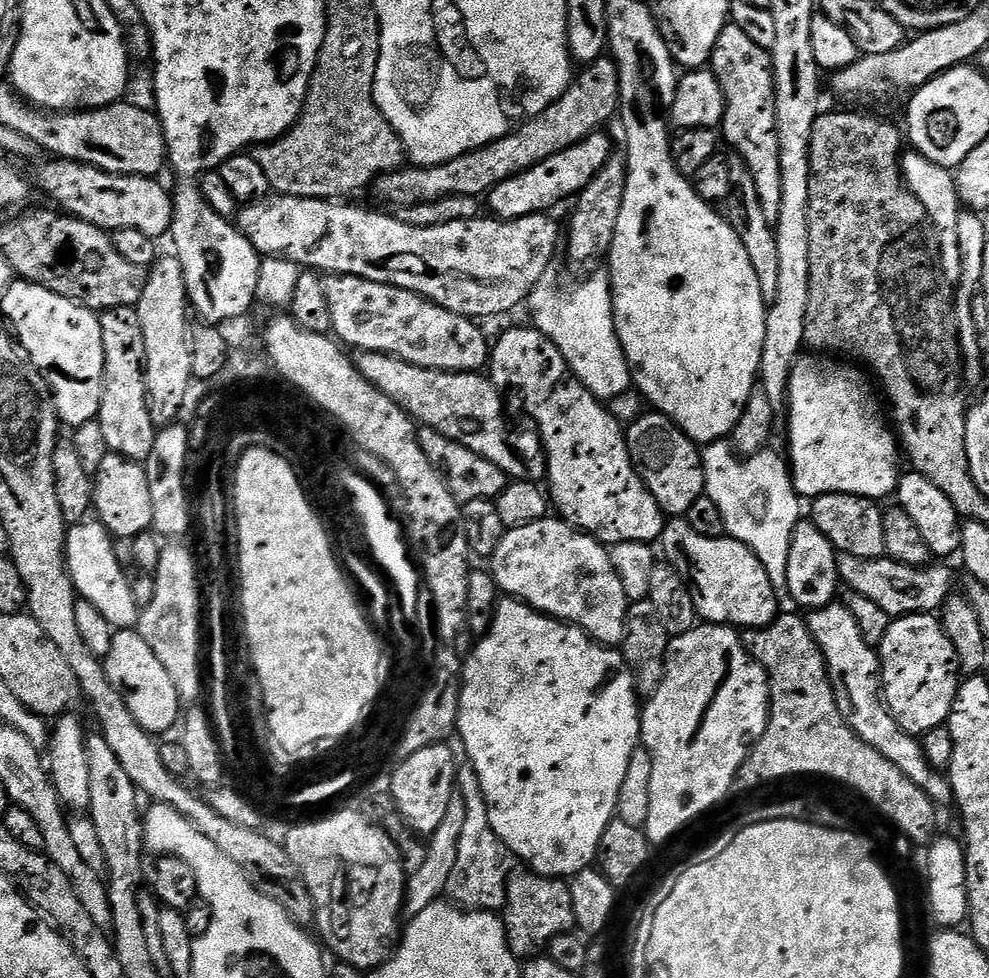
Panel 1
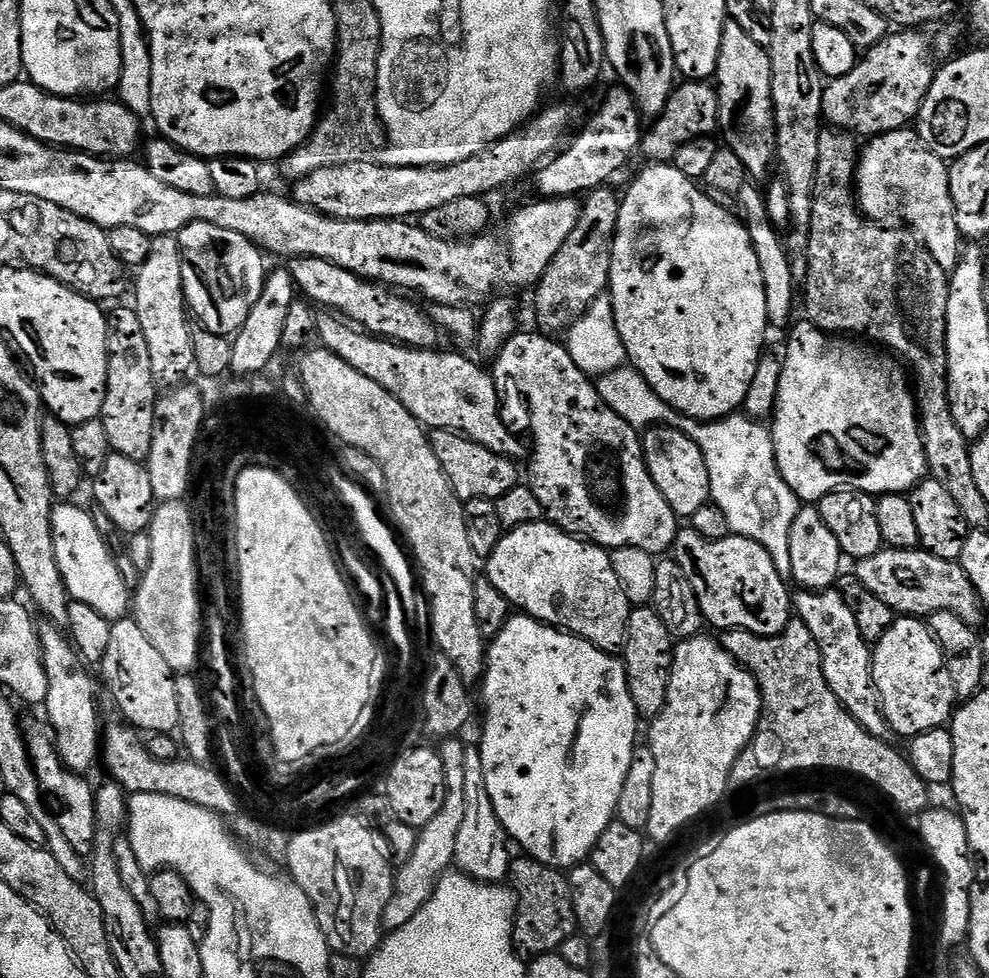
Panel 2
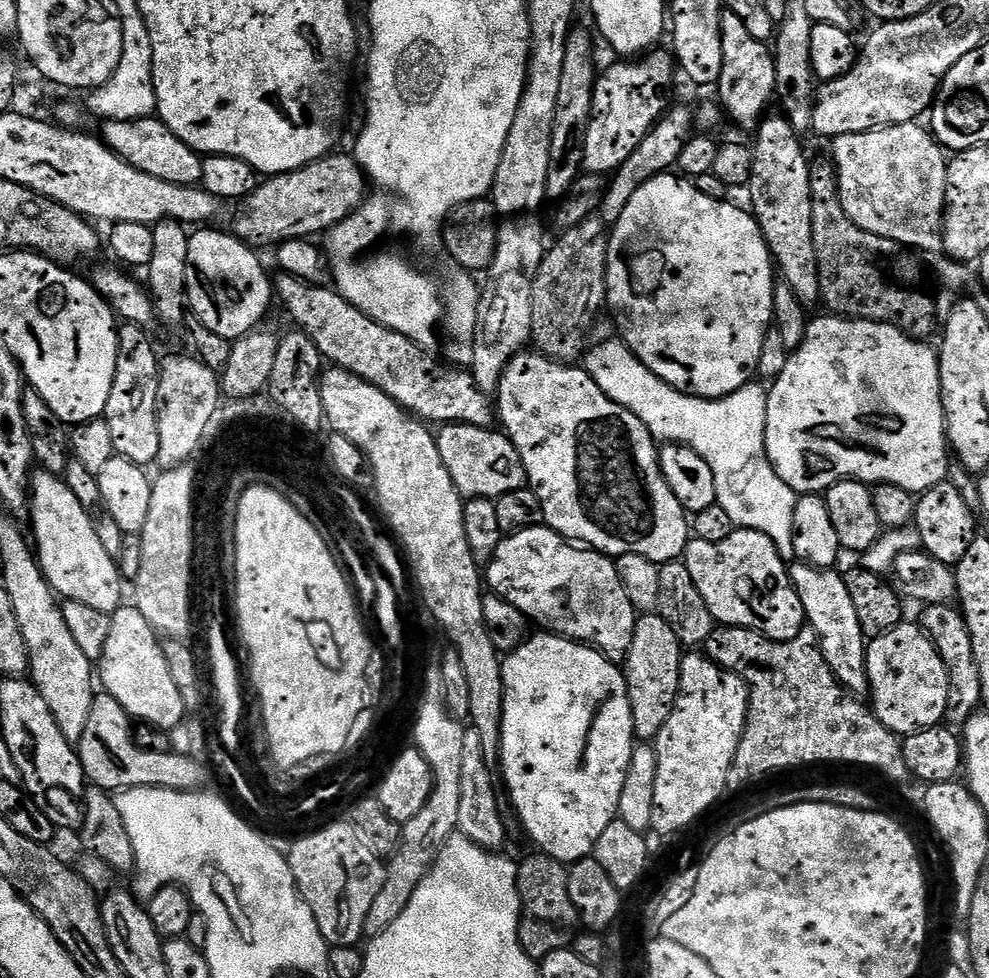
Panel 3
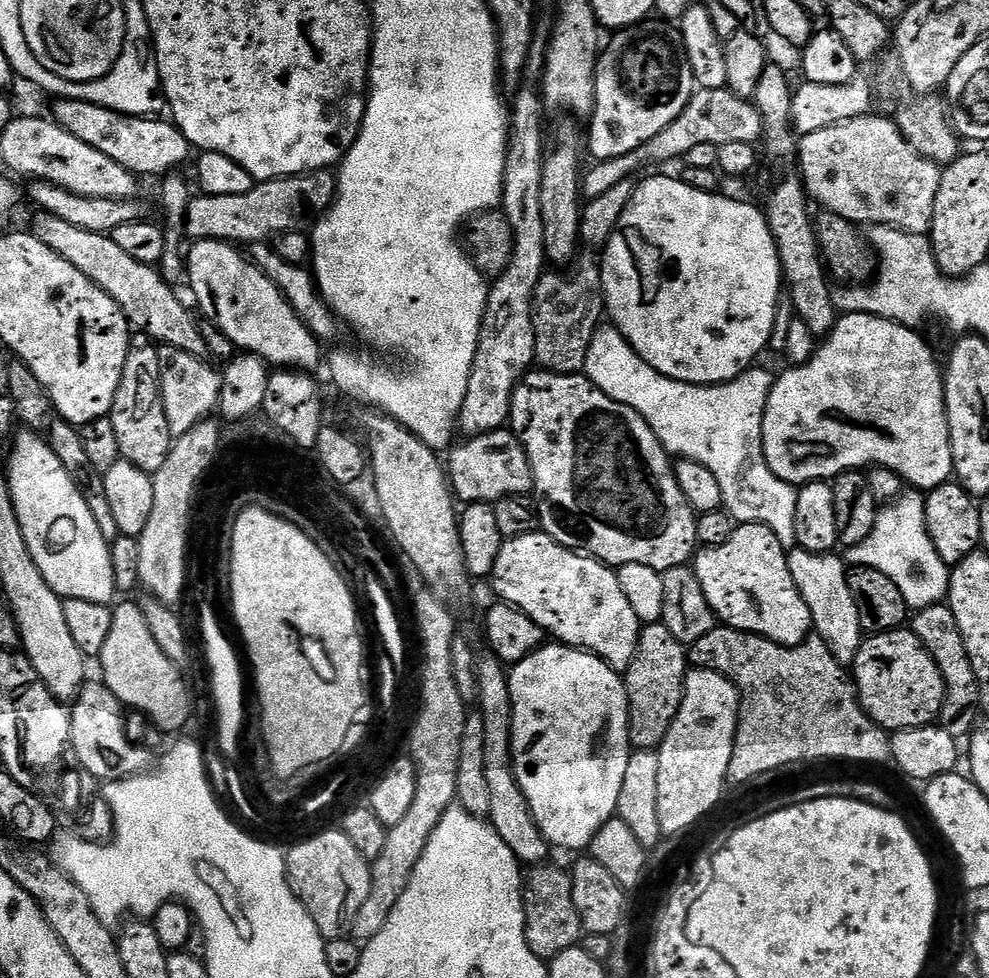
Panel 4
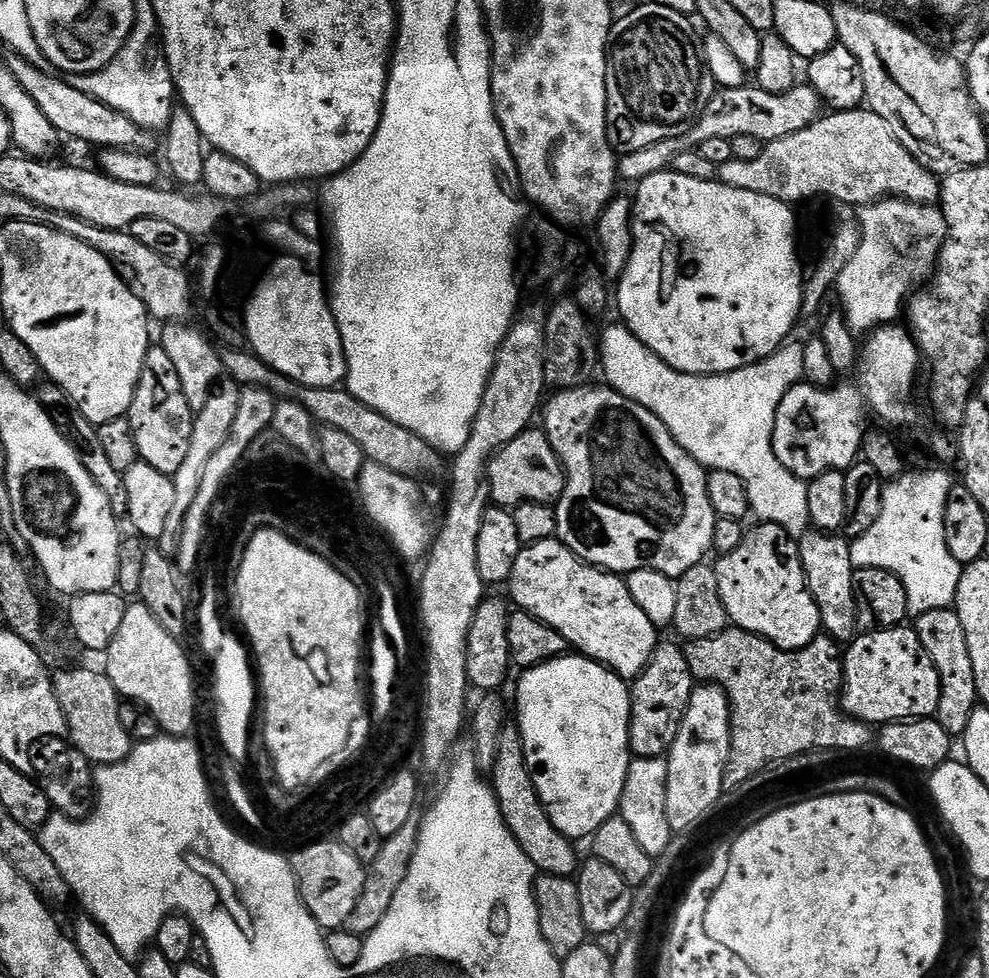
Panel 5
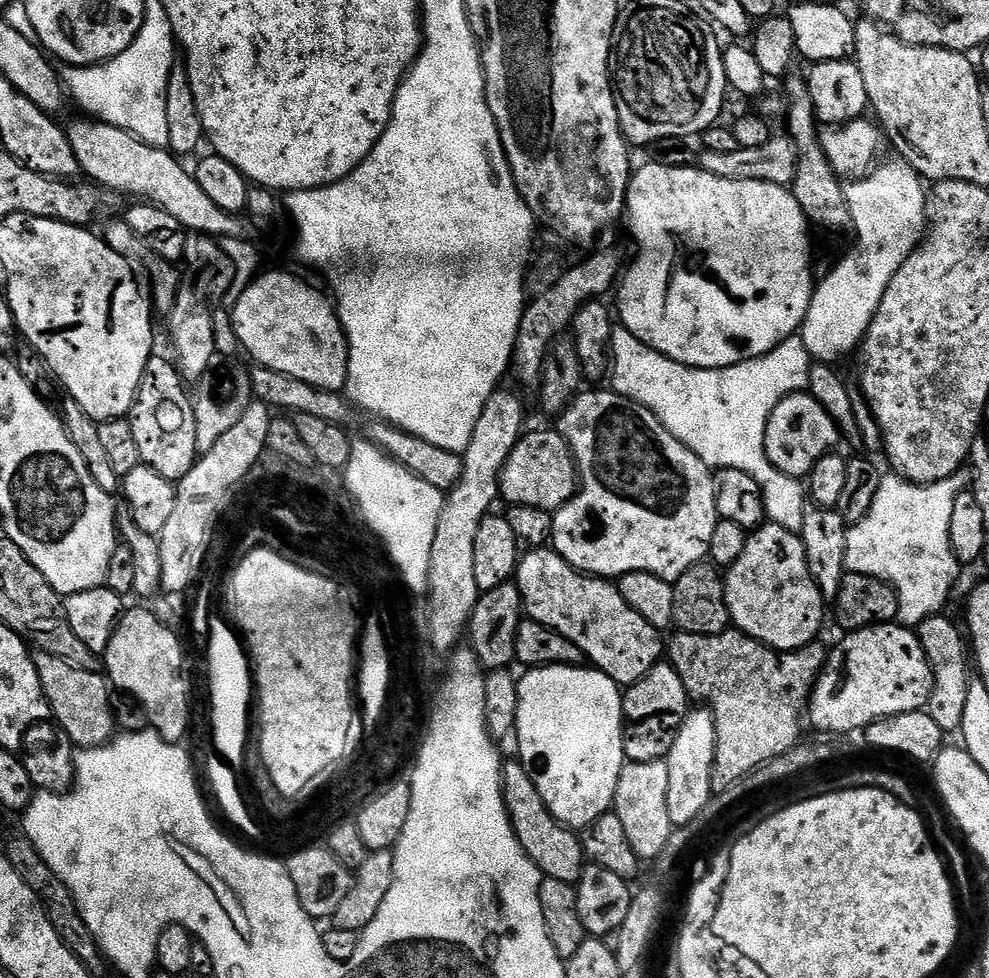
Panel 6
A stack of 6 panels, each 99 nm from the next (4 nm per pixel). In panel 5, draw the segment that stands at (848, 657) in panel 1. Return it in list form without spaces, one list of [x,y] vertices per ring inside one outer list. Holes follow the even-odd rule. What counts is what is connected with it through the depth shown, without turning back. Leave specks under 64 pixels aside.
[[[808,530],[799,537],[798,555],[804,571],[808,592],[820,611],[820,627],[837,642],[848,642],[857,635],[856,607],[852,594],[852,550],[843,535],[829,534],[819,530]],[[805,535],[805,536],[804,536]],[[804,536],[804,537],[803,537]]]

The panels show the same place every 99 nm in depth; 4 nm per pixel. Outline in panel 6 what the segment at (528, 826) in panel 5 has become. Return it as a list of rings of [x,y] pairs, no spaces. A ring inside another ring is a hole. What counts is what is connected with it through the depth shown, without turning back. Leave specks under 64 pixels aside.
[[[518,762],[505,763],[502,768],[504,782],[504,805],[512,823],[518,842],[522,842],[522,850],[540,868],[547,878],[558,878],[558,882],[575,885],[586,867],[584,845],[575,831],[569,830],[556,821],[550,810],[542,802],[542,794],[538,794],[538,786],[526,774],[524,767]]]

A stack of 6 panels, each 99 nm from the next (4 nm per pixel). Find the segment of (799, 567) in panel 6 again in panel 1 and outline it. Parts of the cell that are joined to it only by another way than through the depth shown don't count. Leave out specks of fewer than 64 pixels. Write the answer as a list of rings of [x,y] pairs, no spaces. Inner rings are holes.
[[[672,518],[665,523],[663,544],[664,552],[668,555],[665,556],[667,563],[676,568],[688,584],[690,594],[694,598],[697,617],[701,621],[709,624],[727,624],[740,630],[764,628],[771,624],[781,611],[782,604],[776,597],[770,574],[766,574],[762,562],[758,562],[756,554],[742,542],[724,536],[702,538],[702,534],[698,534],[698,530],[694,530],[694,526],[690,526],[687,519]]]

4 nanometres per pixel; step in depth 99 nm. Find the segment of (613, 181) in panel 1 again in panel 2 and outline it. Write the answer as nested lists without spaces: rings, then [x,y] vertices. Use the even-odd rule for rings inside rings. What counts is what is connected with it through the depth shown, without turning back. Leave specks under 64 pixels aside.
[[[611,187],[594,188],[582,200],[582,211],[578,218],[578,226],[574,226],[570,238],[562,242],[562,250],[554,254],[554,262],[546,266],[546,274],[542,274],[540,283],[535,285],[536,292],[536,324],[543,335],[560,338],[567,334],[574,325],[587,314],[593,303],[608,292],[608,275],[610,262],[614,254],[614,238],[618,230],[618,214],[621,197],[611,192]]]

